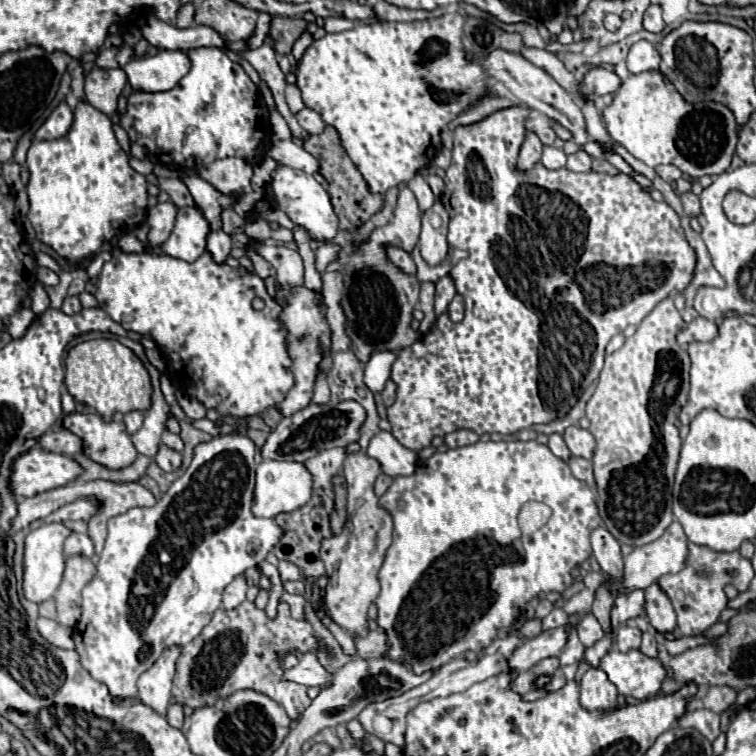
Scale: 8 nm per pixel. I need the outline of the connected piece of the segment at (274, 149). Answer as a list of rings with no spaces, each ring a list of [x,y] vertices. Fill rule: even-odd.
[[[293,139],[272,142],[267,150],[267,156],[273,157],[279,165],[289,165],[305,173],[319,171],[319,161],[315,161],[315,157],[311,157],[303,147],[295,145]]]

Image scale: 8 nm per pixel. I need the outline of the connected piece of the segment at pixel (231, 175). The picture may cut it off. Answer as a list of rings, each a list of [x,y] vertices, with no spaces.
[[[241,158],[217,159],[199,170],[199,177],[223,195],[241,195],[251,185],[253,167]]]

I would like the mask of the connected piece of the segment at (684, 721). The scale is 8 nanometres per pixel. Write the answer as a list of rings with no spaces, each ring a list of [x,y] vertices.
[[[707,709],[701,711],[689,711],[679,719],[681,727],[693,727],[699,733],[703,733],[703,737],[707,737],[709,741],[715,741],[719,737],[719,715]]]

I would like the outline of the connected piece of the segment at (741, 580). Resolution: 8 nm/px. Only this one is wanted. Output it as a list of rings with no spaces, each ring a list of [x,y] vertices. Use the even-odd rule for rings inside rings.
[[[689,543],[689,557],[685,561],[685,567],[675,575],[663,575],[657,583],[673,603],[673,609],[677,613],[677,625],[679,625],[681,633],[684,636],[693,636],[705,633],[711,625],[715,625],[719,621],[721,611],[727,609],[729,599],[723,591],[727,583],[733,583],[733,585],[739,583],[737,591],[747,591],[753,577],[755,577],[755,573],[753,573],[751,561],[741,557],[737,551],[717,553],[707,547]],[[703,569],[707,571],[707,577],[697,575],[697,571],[703,571]],[[727,571],[735,571],[737,575],[731,577],[731,575],[727,575]]]

